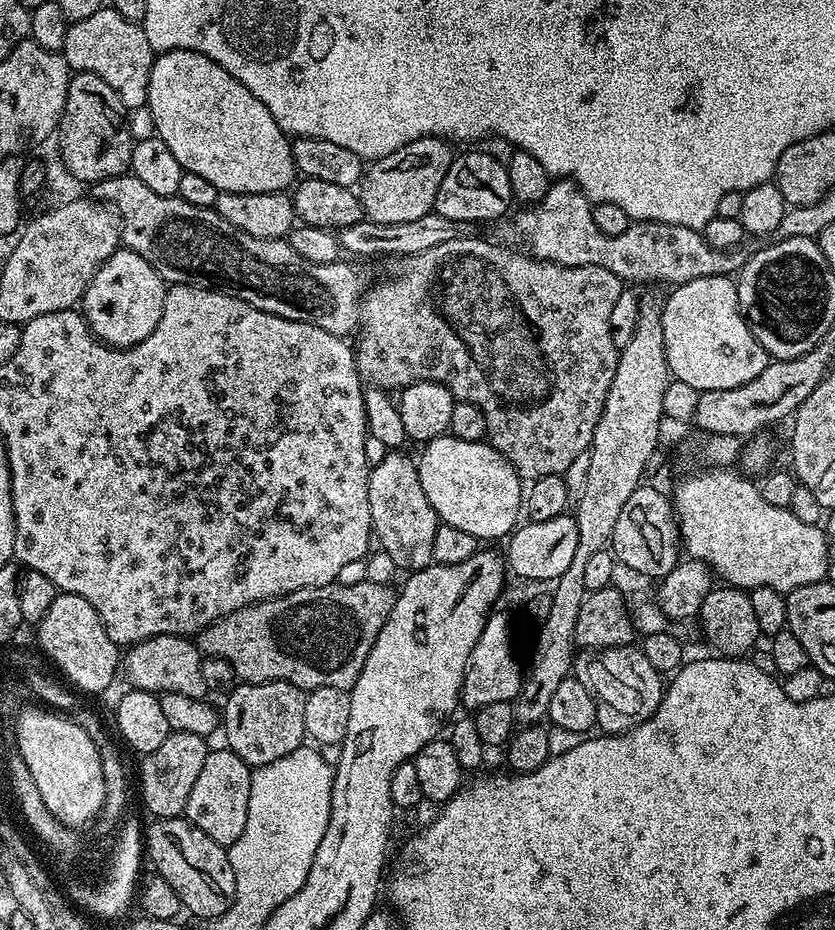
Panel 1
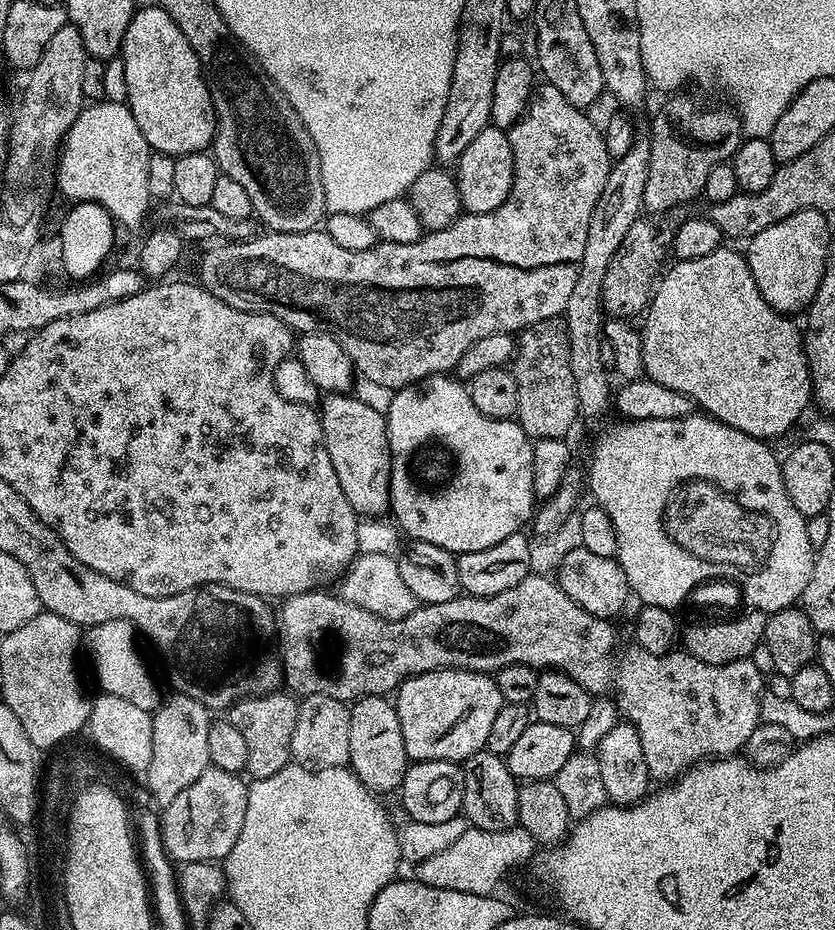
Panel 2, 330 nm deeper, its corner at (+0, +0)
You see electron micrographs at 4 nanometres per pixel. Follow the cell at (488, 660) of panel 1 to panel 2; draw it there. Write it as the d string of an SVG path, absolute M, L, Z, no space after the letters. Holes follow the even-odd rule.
M440 668L437 672L423 672L421 676L410 676L407 680L401 680L400 687L394 693L394 703L398 722L402 726L402 738L404 739L404 749L409 761L417 760L451 760L453 762L463 762L470 758L470 754L481 751L485 747L490 733L490 726L494 723L501 707L505 704L502 694L498 690L495 679L487 672L468 672L464 668Z

